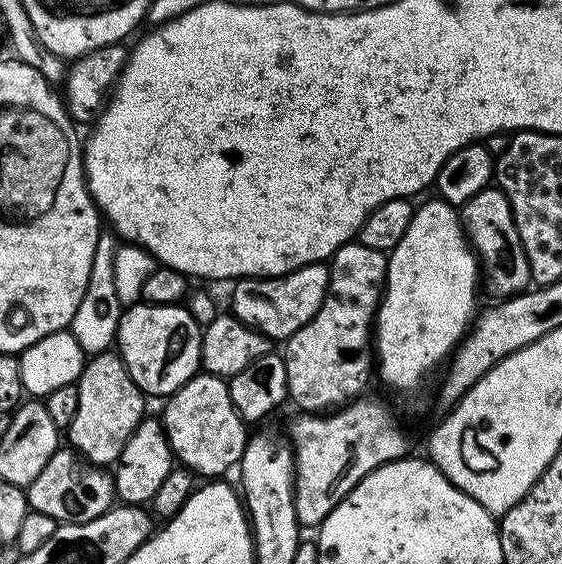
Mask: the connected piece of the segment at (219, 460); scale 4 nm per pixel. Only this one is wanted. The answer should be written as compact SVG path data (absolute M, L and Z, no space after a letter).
M198 372L176 393L166 398L161 412L163 430L171 444L174 460L203 479L219 479L238 466L247 446L249 425L241 419L229 395L227 381L212 373Z

